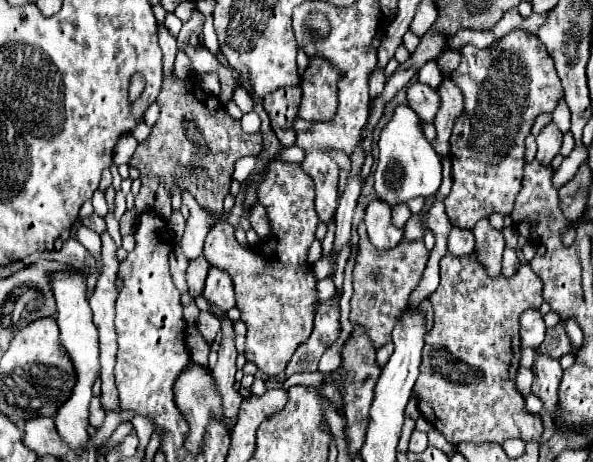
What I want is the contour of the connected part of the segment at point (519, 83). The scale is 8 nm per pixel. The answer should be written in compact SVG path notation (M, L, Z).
M513 30L499 42L489 48L461 48L461 62L451 72L451 80L463 92L465 106L461 116L455 120L451 134L451 164L453 164L453 188L451 194L443 200L449 222L457 228L473 228L481 218L489 214L511 214L513 202L521 190L523 166L525 166L525 138L531 132L531 126L539 114L553 114L559 100L563 98L561 80L555 72L553 58L547 54L545 46L537 40L535 34L527 30Z

